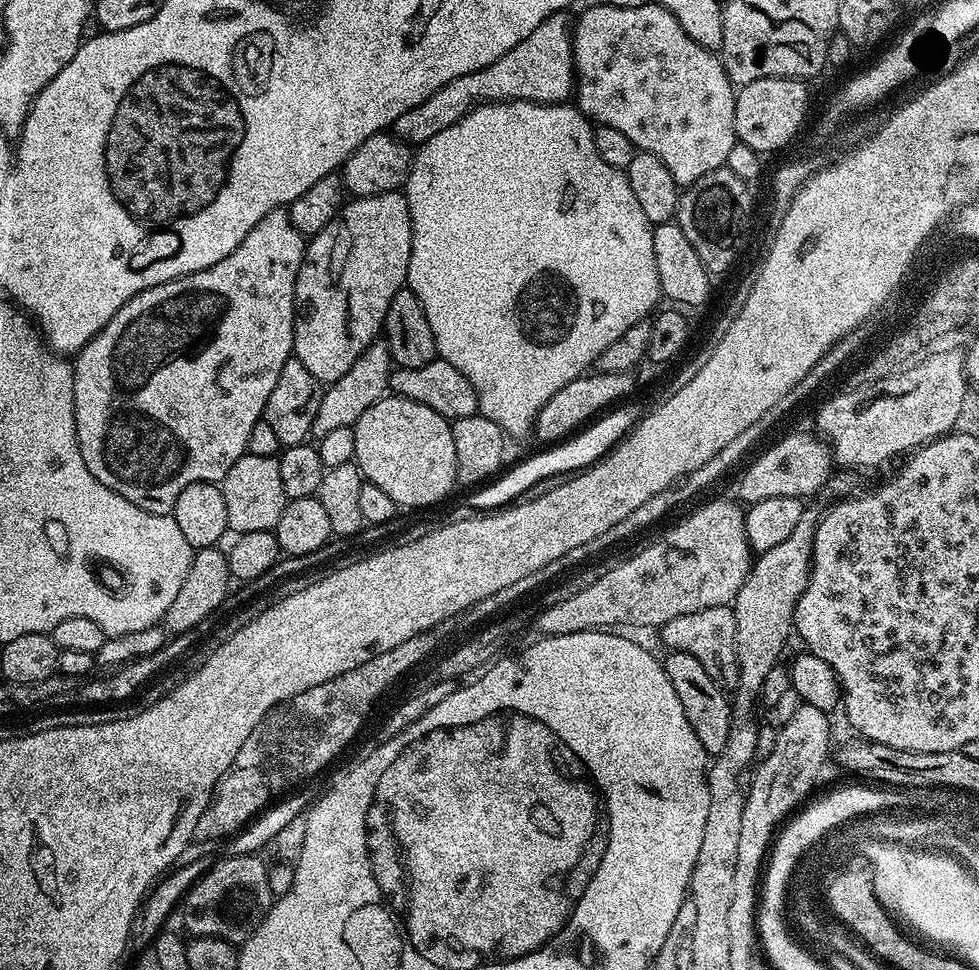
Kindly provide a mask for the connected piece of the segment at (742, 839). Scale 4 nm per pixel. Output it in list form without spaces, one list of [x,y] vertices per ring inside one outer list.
[[[801,703],[794,716],[779,725],[774,750],[755,765],[756,773],[754,768],[747,781],[742,826],[738,833],[738,862],[734,862],[734,891],[728,911],[728,929],[733,936],[757,931],[758,885],[762,880],[766,853],[772,848],[774,837],[789,813],[799,809],[812,796],[812,787],[828,760],[828,743],[832,740],[828,720],[829,713]]]

